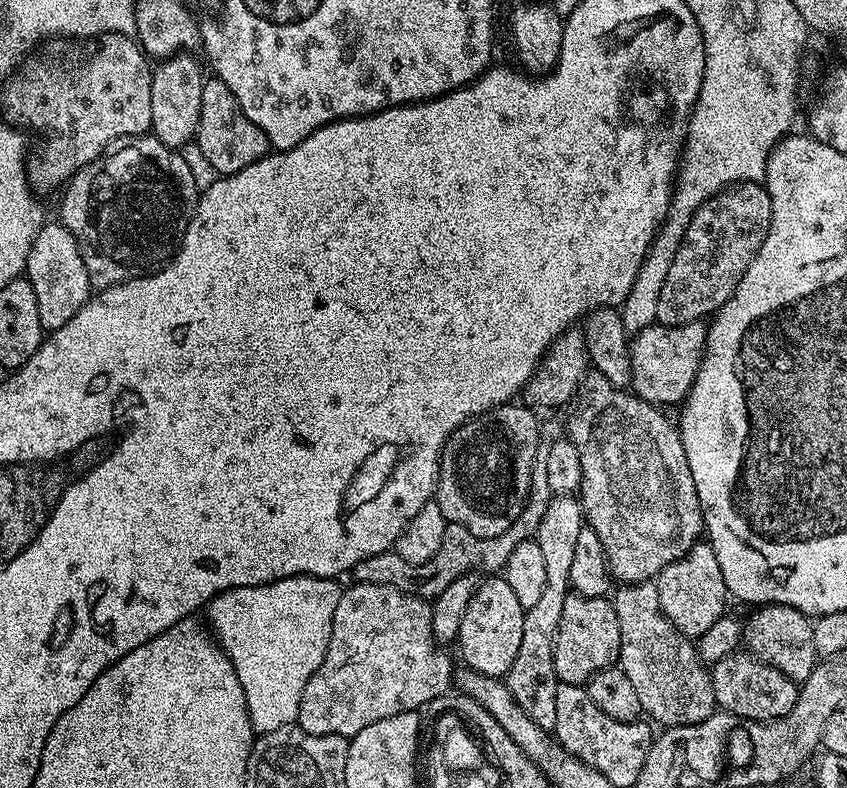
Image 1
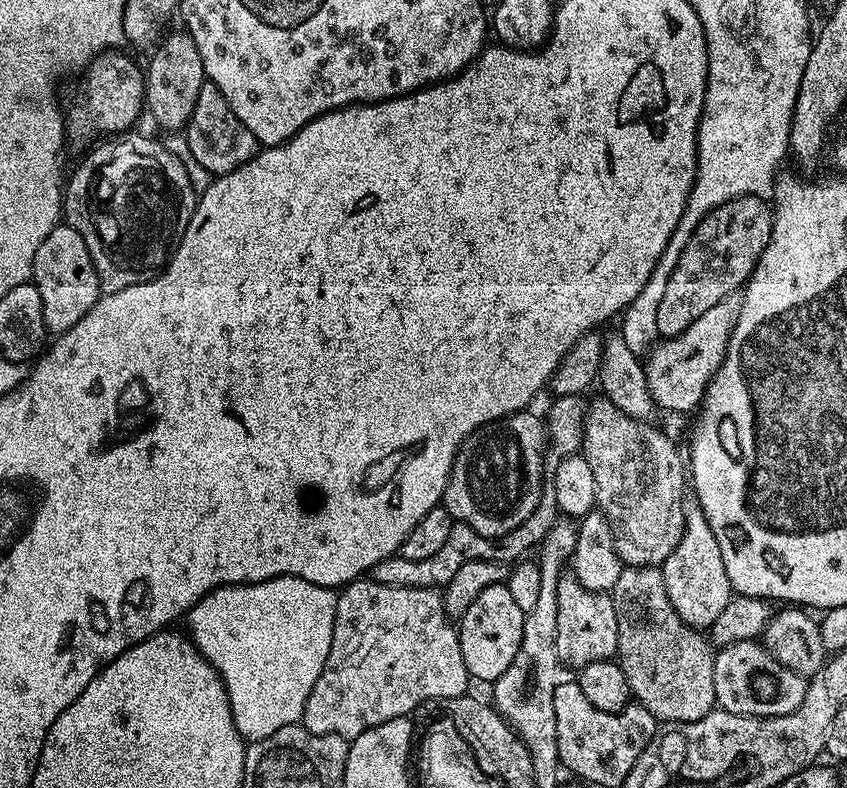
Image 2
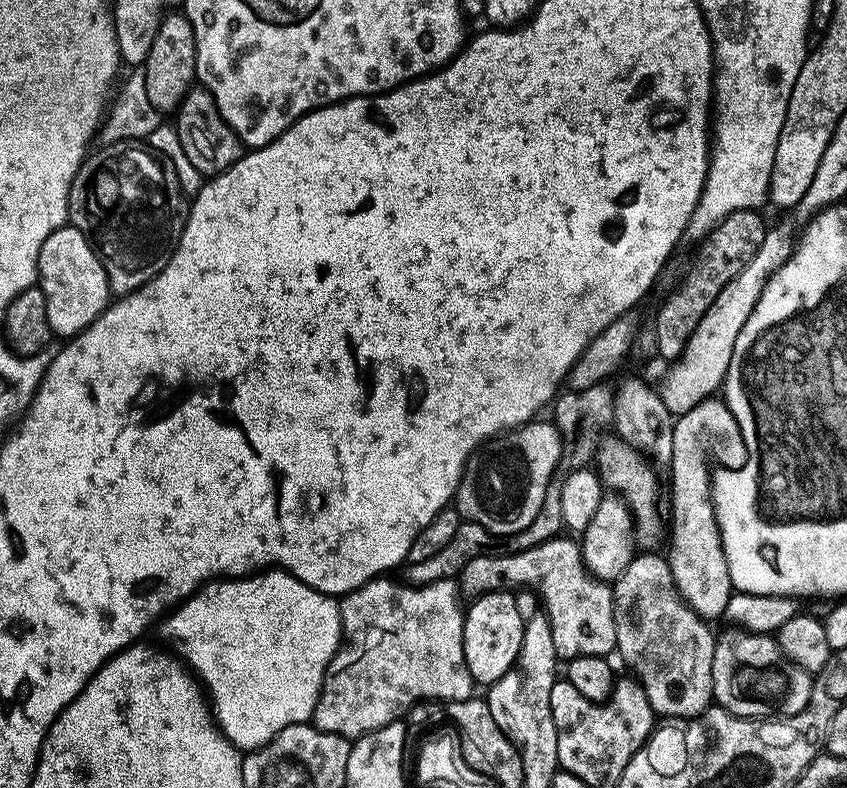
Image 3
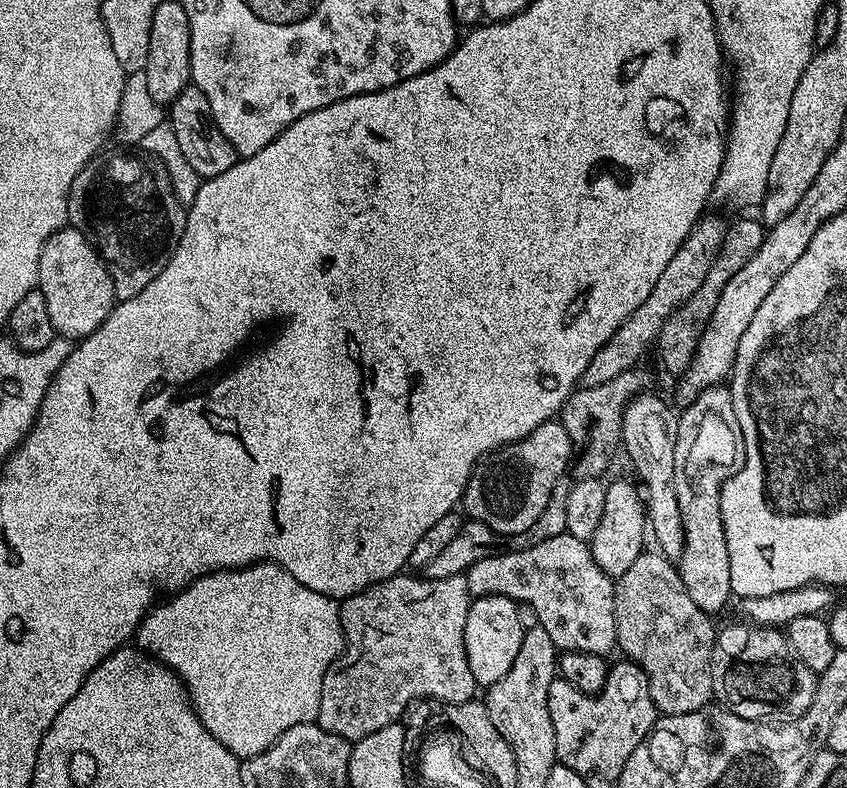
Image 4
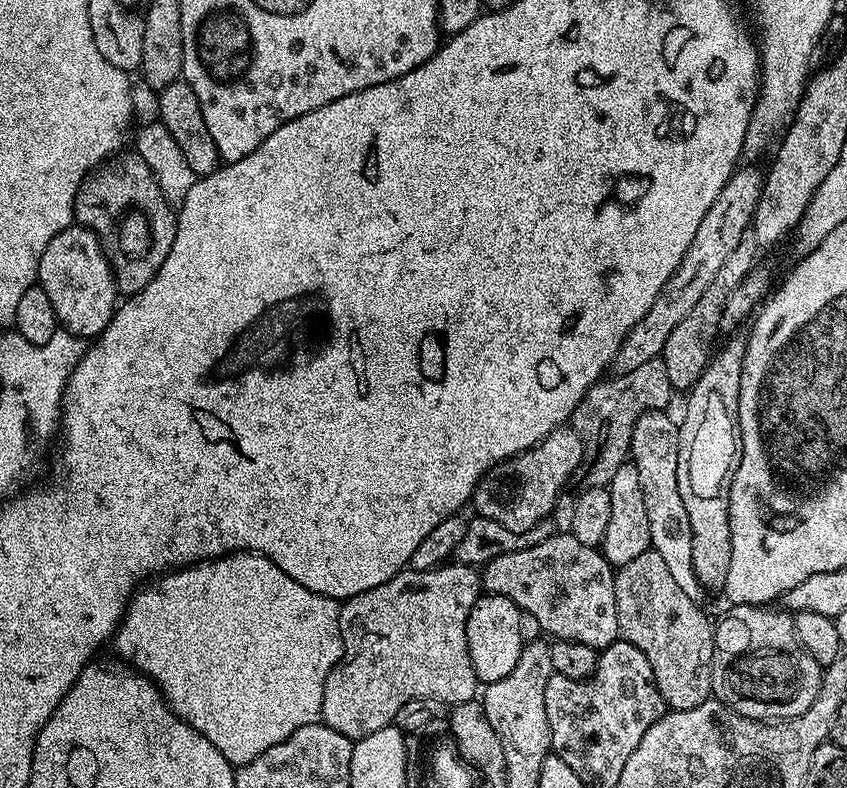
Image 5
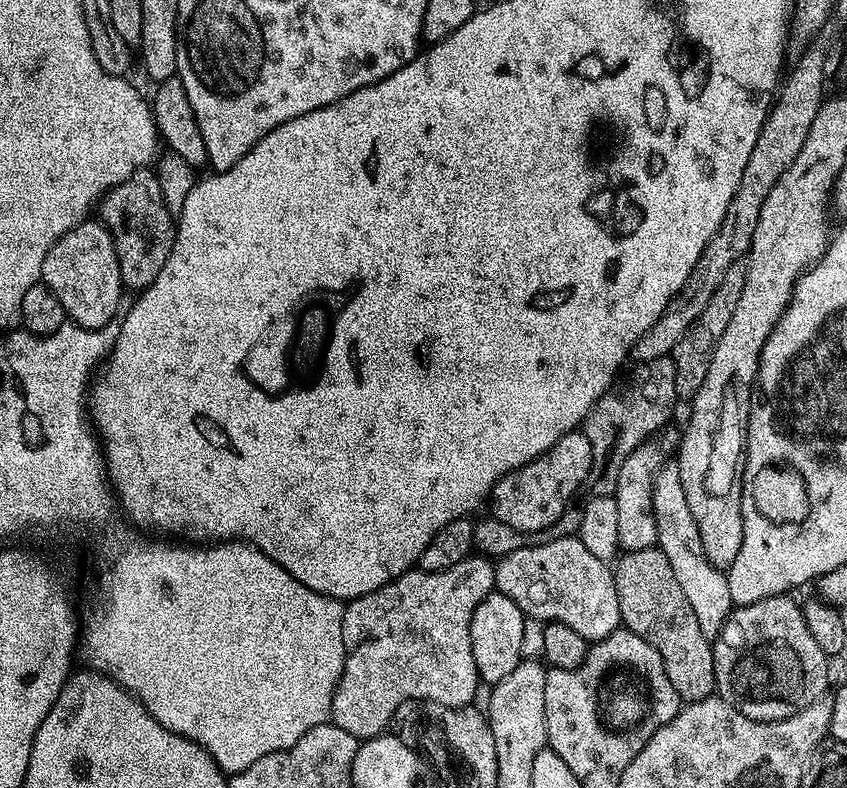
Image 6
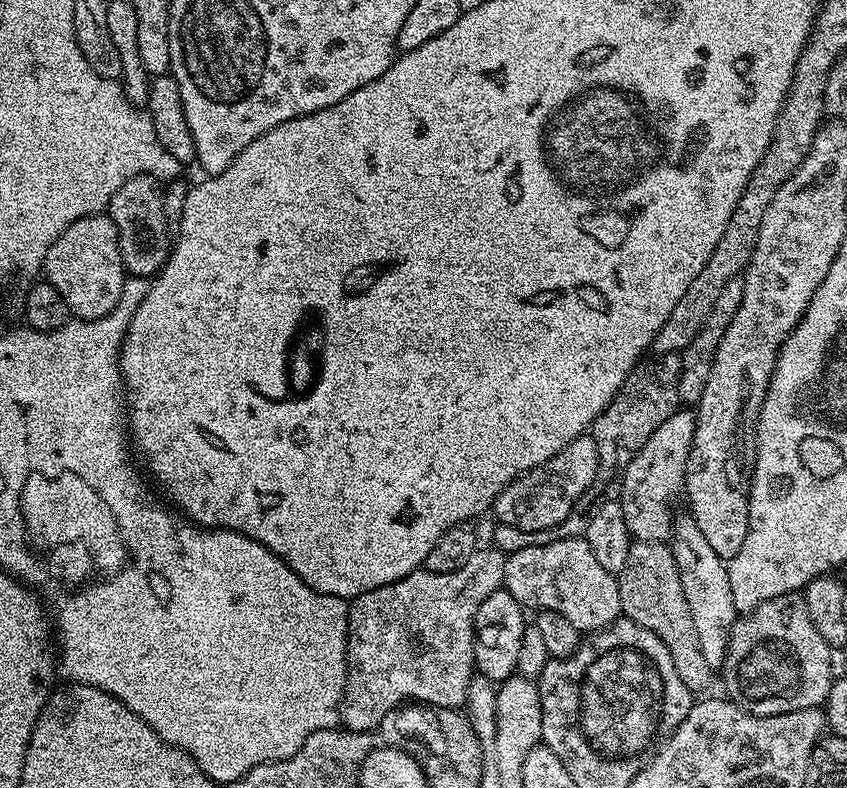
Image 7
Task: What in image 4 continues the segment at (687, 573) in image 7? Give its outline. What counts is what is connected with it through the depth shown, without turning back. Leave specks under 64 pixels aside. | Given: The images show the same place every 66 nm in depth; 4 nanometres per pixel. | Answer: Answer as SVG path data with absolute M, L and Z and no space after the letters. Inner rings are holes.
M641 394L634 396L632 401L626 406L624 417L622 418L622 430L620 439L623 451L628 451L628 456L632 459L632 464L636 467L636 472L640 475L642 484L642 498L646 503L646 522L650 527L650 536L656 539L655 547L660 555L666 559L676 562L684 553L684 531L682 530L682 514L678 510L678 494L674 487L674 446L676 445L676 435L678 434L678 416L674 411L668 409L668 404L664 400L659 400L656 396Z

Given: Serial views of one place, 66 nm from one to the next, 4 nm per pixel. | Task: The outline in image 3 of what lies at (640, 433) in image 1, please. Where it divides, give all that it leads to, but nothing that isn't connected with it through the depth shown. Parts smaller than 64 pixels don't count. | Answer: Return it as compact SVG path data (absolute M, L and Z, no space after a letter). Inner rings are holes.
M609 434L604 441L602 440L595 445L596 464L594 463L600 483L609 493L618 496L630 513L635 543L639 547L641 544L644 547L641 549L644 550L655 549L652 547L660 540L660 484L656 481L655 470L648 465L649 457L615 434Z

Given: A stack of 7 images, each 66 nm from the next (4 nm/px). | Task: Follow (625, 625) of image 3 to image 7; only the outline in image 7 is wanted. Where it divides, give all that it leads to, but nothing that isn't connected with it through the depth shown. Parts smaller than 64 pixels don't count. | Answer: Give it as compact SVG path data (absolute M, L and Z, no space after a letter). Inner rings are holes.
M655 540L635 541L626 554L626 566L622 566L618 579L621 613L662 638L670 650L670 658L674 658L674 670L678 670L678 678L682 678L688 688L699 690L706 687L714 676L714 669L706 666L706 658L698 647L694 618L690 618L686 594L682 594L682 582L678 578L678 566L674 566L671 547Z

